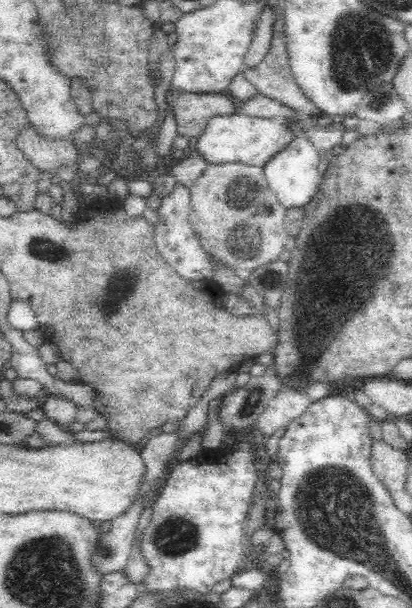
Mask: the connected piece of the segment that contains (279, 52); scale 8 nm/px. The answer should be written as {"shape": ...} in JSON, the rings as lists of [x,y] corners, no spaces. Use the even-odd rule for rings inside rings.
{"shape":[[[275,20],[272,45],[267,55],[254,66],[243,65],[240,74],[259,88],[263,96],[305,113],[321,114],[295,81],[282,33],[283,26],[279,26],[279,21]]]}

